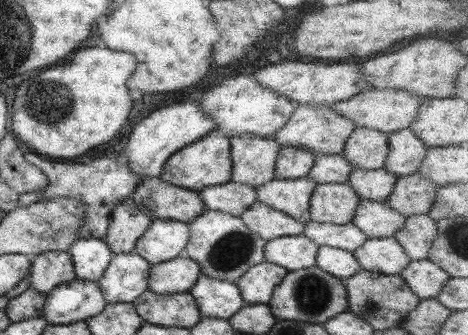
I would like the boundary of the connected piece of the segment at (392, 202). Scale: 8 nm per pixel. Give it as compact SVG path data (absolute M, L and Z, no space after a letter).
M419 172L396 178L393 189L385 199L387 206L402 217L427 214L433 203L437 186Z

